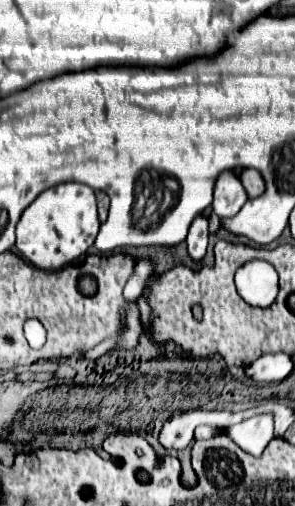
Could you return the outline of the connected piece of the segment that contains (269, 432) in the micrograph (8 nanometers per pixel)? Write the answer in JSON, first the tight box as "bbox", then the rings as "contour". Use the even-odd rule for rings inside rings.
{"bbox":[225,415,275,457],"contour":[[[259,415],[247,421],[241,421],[237,425],[231,425],[225,429],[225,435],[237,443],[245,453],[251,453],[259,457],[267,443],[275,437],[273,435],[273,417],[271,415]]]}

